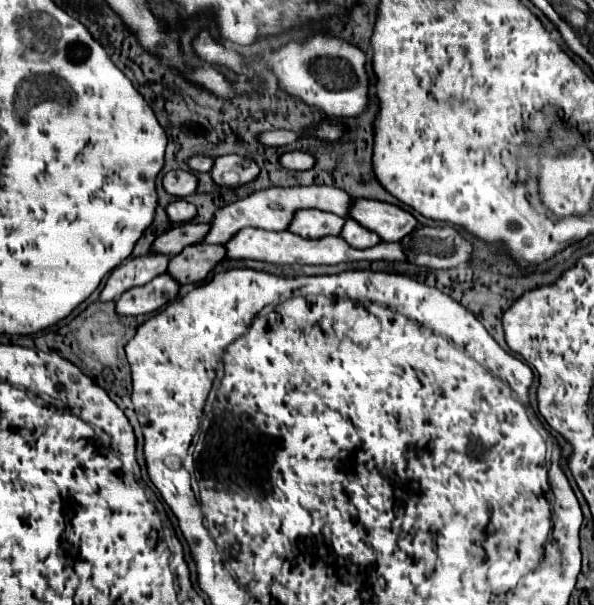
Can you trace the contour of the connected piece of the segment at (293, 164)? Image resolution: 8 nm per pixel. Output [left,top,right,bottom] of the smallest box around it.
[279,150,315,170]

